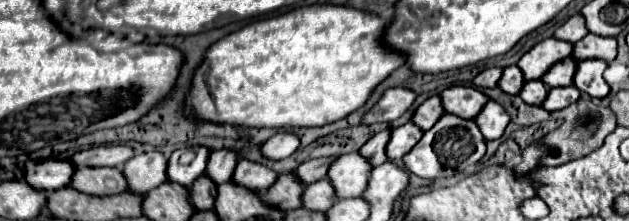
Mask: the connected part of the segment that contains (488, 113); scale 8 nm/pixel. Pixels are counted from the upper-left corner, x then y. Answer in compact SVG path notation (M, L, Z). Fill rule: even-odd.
M486 102L486 106L480 110L480 114L474 118L474 122L478 124L482 136L486 140L496 140L504 134L510 118L506 114L506 110L498 104L498 102Z

